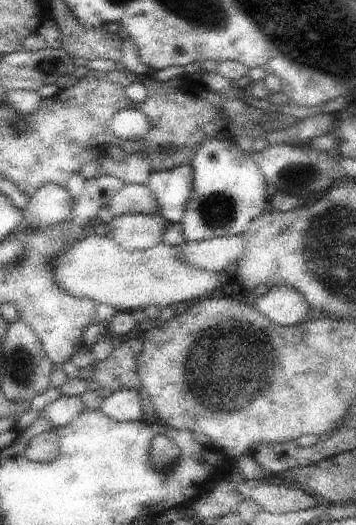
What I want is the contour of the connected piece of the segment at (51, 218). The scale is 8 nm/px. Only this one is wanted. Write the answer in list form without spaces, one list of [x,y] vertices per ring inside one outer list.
[[[47,184],[31,196],[23,214],[29,230],[43,230],[45,226],[57,226],[65,220],[69,222],[71,212],[73,199],[69,191],[57,184]]]

